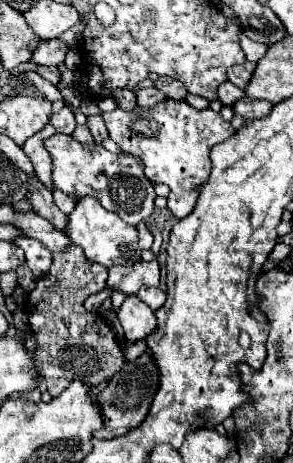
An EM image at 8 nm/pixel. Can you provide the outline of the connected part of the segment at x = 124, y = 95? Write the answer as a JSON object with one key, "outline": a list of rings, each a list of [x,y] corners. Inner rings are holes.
{"outline":[[[130,89],[112,91],[112,97],[116,99],[118,107],[124,109],[124,111],[132,111],[132,109],[136,107],[136,95],[134,95],[134,91],[130,91]]]}

